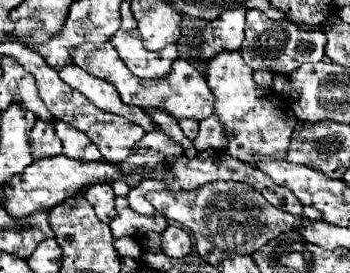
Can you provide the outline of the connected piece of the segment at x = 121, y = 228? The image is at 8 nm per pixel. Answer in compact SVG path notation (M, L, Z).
M116 197L116 217L110 221L114 239L142 237L148 231L160 231L166 227L168 227L168 223L162 213L156 213L156 217L144 217L144 215L132 211L124 197Z

